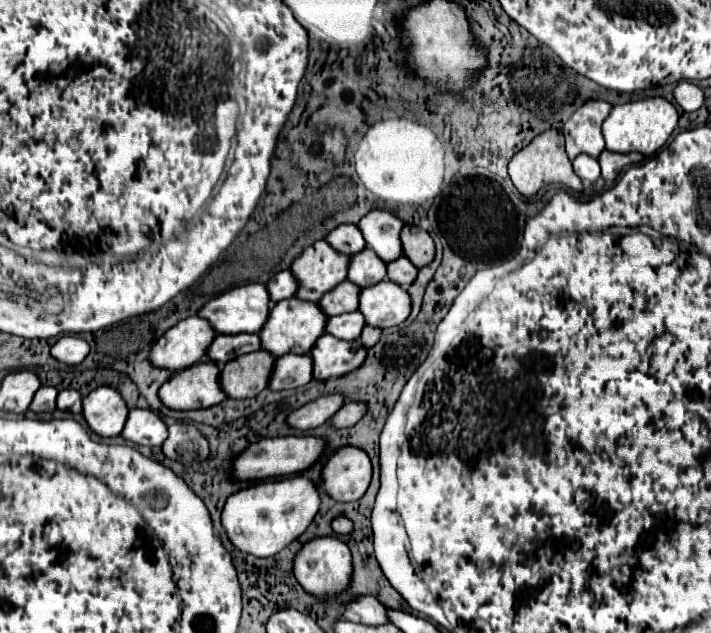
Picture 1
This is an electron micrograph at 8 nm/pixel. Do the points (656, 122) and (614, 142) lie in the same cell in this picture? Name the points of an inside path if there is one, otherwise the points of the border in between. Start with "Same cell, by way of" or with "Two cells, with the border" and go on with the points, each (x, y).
Same cell, by way of (642, 127), (626, 127)

